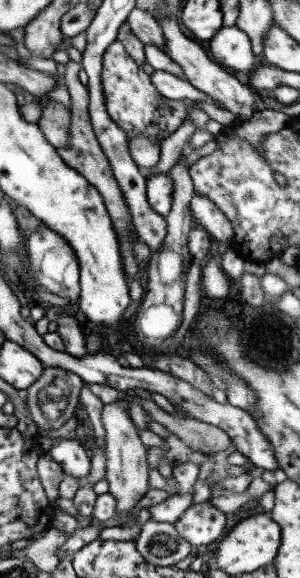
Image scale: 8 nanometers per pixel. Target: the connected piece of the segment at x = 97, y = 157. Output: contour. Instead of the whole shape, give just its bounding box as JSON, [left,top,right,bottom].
[56,61,139,281]

